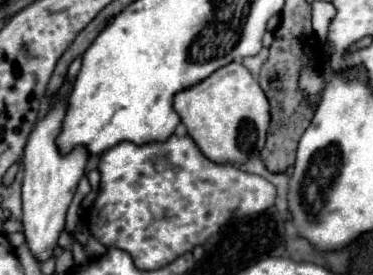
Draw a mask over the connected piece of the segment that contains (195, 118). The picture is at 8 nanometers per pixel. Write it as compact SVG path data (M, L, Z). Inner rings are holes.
M229 63L217 69L201 83L181 91L173 99L173 109L187 127L189 137L197 141L197 147L205 157L217 163L245 163L257 155L269 129L269 101L261 93L259 83L241 63Z

